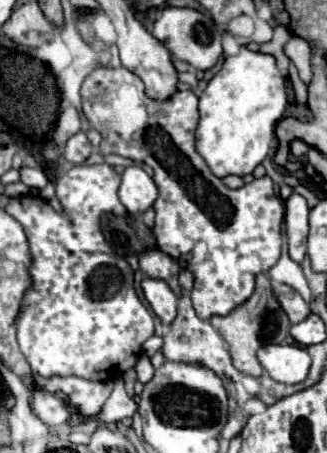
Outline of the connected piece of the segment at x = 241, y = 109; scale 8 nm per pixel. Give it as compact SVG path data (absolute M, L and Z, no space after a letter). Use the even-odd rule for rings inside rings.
M241 47L237 55L225 59L221 71L199 97L201 119L197 125L197 151L219 179L253 173L275 139L275 127L285 107L285 79L275 65L275 57Z

